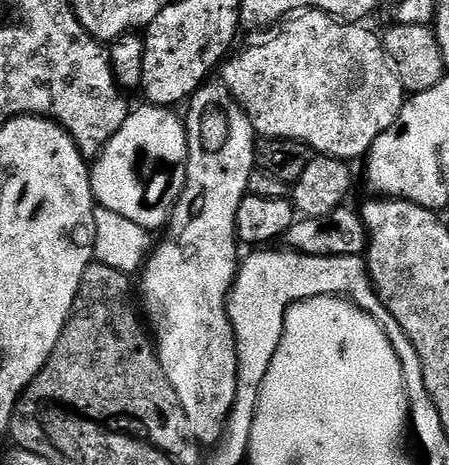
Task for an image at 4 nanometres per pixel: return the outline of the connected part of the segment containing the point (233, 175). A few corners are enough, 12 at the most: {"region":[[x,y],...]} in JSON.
{"region":[[188,101],[185,189],[139,276],[156,354],[201,446],[235,406],[227,305],[253,123]]}

